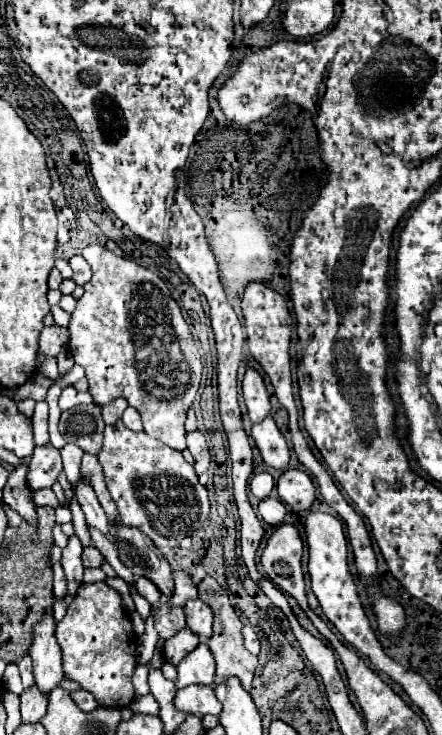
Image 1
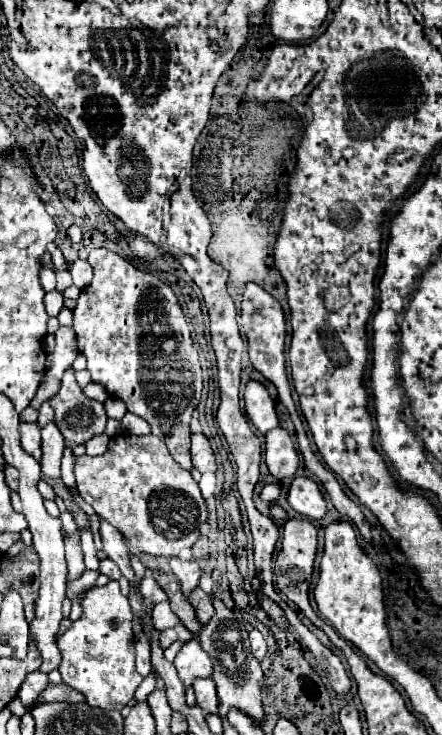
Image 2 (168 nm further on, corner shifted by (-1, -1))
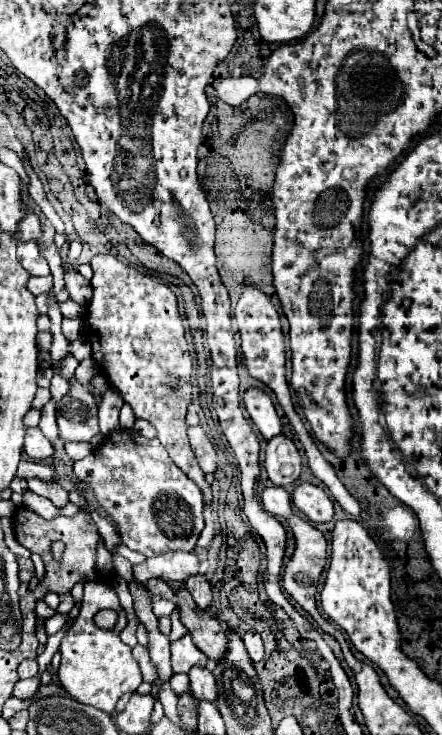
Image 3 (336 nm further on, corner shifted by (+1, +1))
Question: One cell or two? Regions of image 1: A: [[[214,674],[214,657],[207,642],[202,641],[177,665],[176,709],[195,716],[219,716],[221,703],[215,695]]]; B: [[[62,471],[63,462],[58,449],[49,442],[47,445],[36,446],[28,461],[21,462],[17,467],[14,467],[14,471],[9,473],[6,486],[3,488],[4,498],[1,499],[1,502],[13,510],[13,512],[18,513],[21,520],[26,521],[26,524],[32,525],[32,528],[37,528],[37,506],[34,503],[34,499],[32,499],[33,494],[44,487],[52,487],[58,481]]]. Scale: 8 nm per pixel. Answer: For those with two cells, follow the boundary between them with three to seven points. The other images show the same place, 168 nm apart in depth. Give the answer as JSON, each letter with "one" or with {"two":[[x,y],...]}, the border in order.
{"A":{"two":[[212,685],[192,683],[177,690]]},"B":{"two":[[28,461],[26,482],[33,493]]}}

